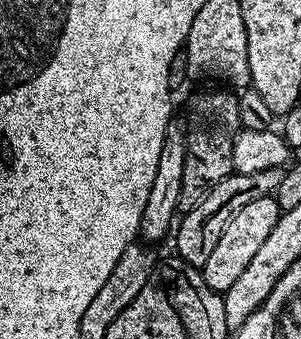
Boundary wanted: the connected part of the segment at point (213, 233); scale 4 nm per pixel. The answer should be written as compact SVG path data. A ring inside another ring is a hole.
M284 168L258 170L258 174L242 174L233 171L225 180L220 180L194 206L194 210L183 213L174 228L176 236L175 255L195 268L203 269L205 262L210 259L210 253L218 238L222 238L222 230L226 230L226 222L246 206L246 202L254 202L254 198L273 195L278 190L278 182L282 182Z

